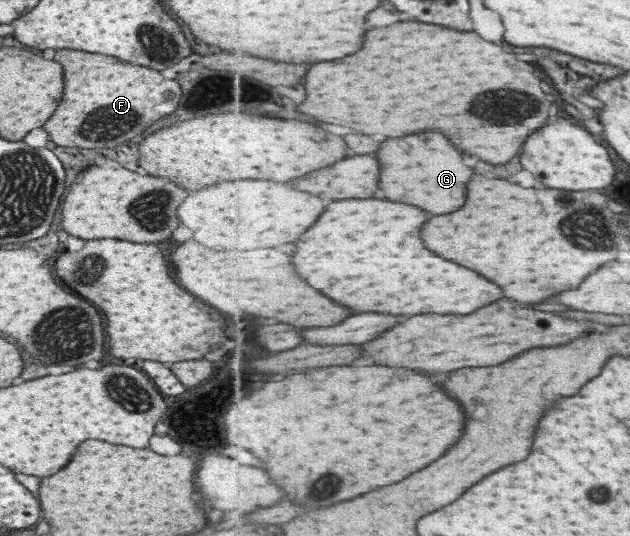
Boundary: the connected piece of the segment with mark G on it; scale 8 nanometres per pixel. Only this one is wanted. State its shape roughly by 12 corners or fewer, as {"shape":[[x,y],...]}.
{"shape":[[443,133],[379,149],[387,199],[459,211],[475,175]]}

